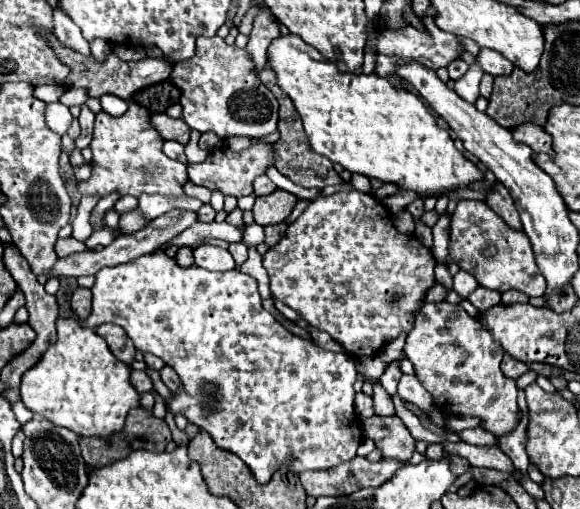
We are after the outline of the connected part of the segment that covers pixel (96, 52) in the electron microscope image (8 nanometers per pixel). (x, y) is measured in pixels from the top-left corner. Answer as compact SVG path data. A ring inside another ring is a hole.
M96 38L92 42L89 41L90 48L91 48L91 54L97 61L104 61L105 57L110 53L110 49L106 48L111 48L110 44L106 41L101 41L103 39L101 38Z

